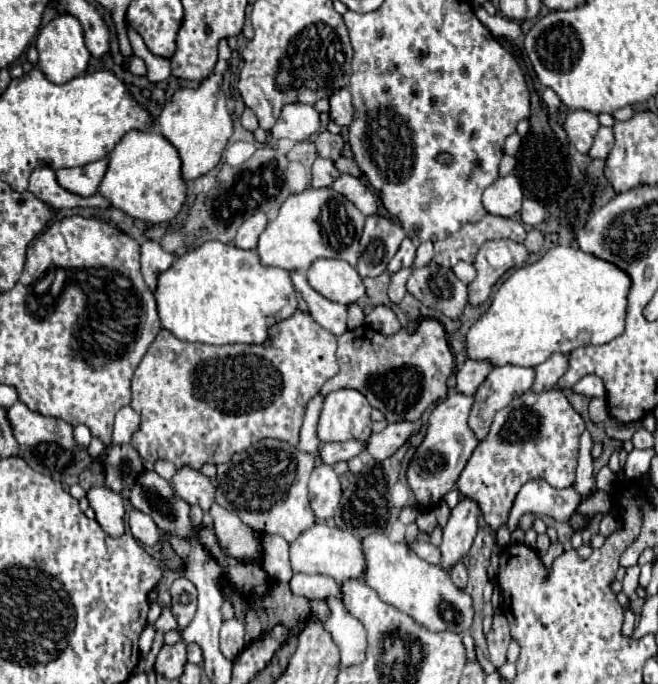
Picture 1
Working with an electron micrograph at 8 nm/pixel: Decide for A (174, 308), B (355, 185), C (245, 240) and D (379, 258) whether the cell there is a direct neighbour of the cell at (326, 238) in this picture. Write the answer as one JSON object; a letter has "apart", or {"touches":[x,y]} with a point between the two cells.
{"A":{"touches":[269,266]},"B":{"touches":[348,200]},"C":{"touches":[261,232]},"D":{"touches":[359,241]}}

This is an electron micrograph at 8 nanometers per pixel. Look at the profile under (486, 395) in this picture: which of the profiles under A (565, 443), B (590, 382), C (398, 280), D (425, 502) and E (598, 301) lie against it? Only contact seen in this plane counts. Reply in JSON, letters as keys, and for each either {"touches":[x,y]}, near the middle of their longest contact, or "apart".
{"A":{"touches":[499,410]},"B":"apart","C":"apart","D":{"touches":[468,423]},"E":{"touches":[515,364]}}

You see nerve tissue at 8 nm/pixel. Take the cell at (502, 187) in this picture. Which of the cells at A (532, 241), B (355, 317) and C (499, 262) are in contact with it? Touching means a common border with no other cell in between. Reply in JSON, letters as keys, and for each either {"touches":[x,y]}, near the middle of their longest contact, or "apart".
{"A":"apart","B":"apart","C":"apart"}

